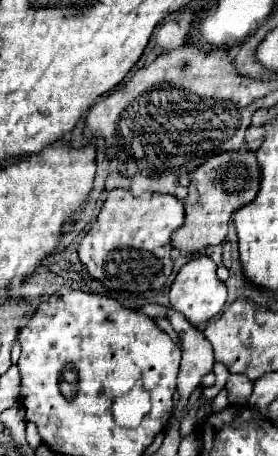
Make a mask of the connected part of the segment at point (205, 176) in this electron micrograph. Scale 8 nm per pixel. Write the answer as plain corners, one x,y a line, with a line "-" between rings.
244,147
208,159
190,177
186,199
186,223
176,233
172,233
172,247
182,253
198,253
208,245
222,243
228,231
230,215
256,197
258,183
260,169
256,163
256,155
246,151

